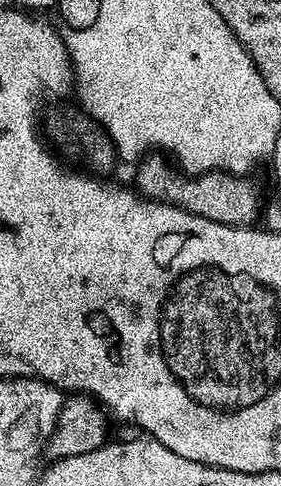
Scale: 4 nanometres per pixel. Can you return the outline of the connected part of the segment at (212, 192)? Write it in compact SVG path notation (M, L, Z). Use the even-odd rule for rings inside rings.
M147 155L137 162L136 168L138 174L135 175L133 184L137 192L152 201L164 201L168 205L186 209L189 213L195 213L204 219L239 227L253 226L257 222L254 220L257 217L259 220L263 212L264 201L258 198L258 189L245 176L232 173L187 175L175 168L162 155Z

